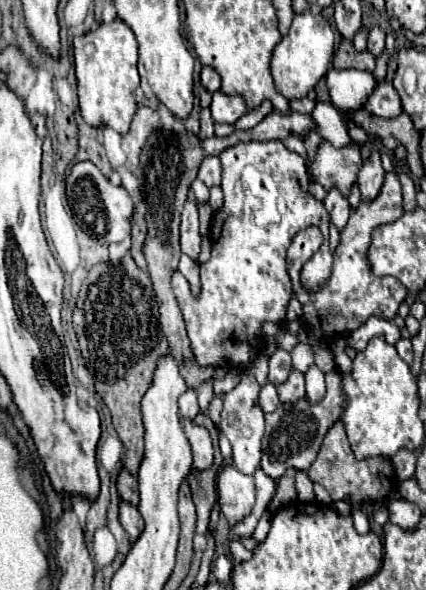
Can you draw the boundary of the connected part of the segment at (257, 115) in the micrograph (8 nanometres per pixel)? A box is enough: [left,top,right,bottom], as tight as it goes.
[234,100,273,130]

